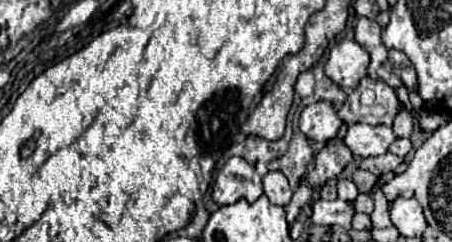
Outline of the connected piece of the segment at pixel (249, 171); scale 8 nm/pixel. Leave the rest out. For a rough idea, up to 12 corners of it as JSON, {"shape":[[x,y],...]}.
{"shape":[[236,156],[222,166],[212,200],[228,206],[262,196],[262,178]]}

